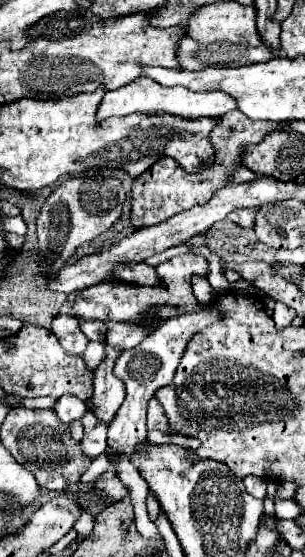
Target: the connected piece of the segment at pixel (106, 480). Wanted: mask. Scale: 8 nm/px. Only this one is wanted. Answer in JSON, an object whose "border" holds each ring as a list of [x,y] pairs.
{"border":[[[111,466],[97,480],[97,490],[103,490],[105,498],[113,498],[113,500],[121,500],[127,496],[127,488],[123,488],[123,484],[119,484],[119,480],[115,478],[115,472],[111,472]]]}

